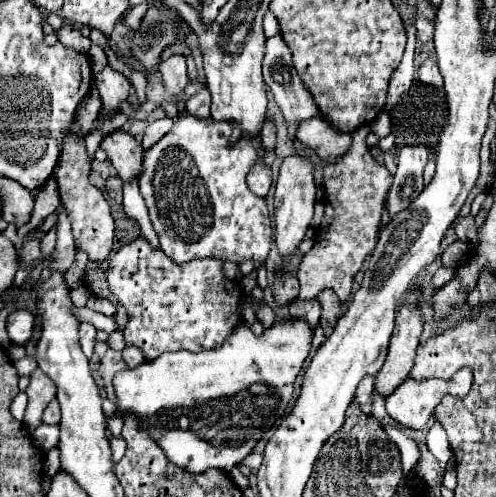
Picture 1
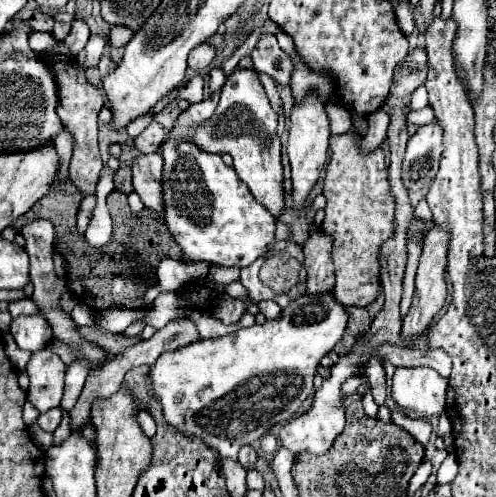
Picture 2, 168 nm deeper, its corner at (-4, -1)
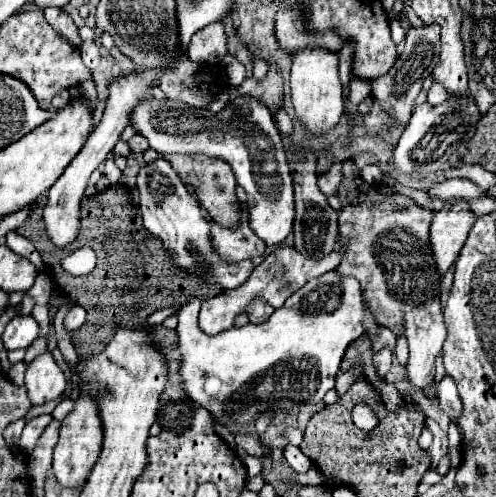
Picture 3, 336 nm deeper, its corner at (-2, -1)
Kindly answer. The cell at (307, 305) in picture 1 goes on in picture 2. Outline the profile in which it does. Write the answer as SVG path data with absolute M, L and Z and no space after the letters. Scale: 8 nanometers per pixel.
M315 226L309 234L305 252L305 268L307 268L307 294L331 294L335 290L333 262L329 258L331 242L329 236L321 234L321 228Z

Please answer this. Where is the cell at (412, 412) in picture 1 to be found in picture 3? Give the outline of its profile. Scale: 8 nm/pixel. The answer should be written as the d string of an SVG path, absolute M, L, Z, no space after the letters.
M351 160L343 162L345 180L339 186L339 198L343 194L357 194L351 204L345 204L339 212L339 236L345 242L343 262L339 274L359 278L363 296L377 322L387 326L395 336L405 336L409 342L407 378L417 388L427 388L435 380L435 358L447 338L443 308L441 308L441 274L437 272L431 244L427 244L433 212L415 204L407 210L391 210L391 206L403 204L403 196L379 200L377 188L361 180L357 166Z

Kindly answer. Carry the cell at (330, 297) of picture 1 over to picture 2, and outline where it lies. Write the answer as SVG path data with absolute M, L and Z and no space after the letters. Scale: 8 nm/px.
M345 308L345 310L347 310L347 314L349 314L349 322L347 322L347 328L345 328L345 336L343 336L341 342L335 346L335 350L329 352L329 354L321 360L323 366L329 366L331 360L335 360L335 358L339 358L341 354L345 354L345 350L349 350L349 348L353 346L355 338L357 338L361 332L369 330L369 326L371 326L371 318L369 318L367 308Z

